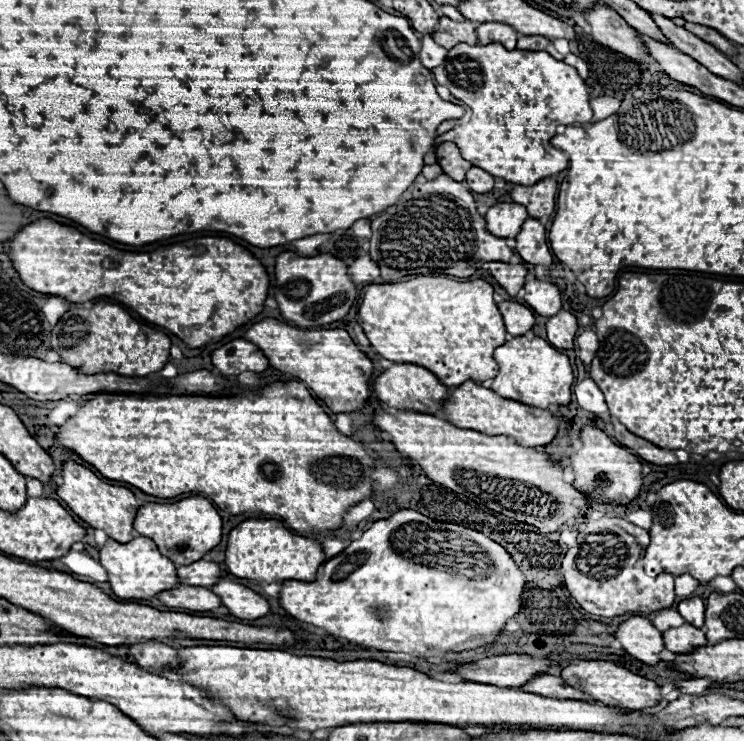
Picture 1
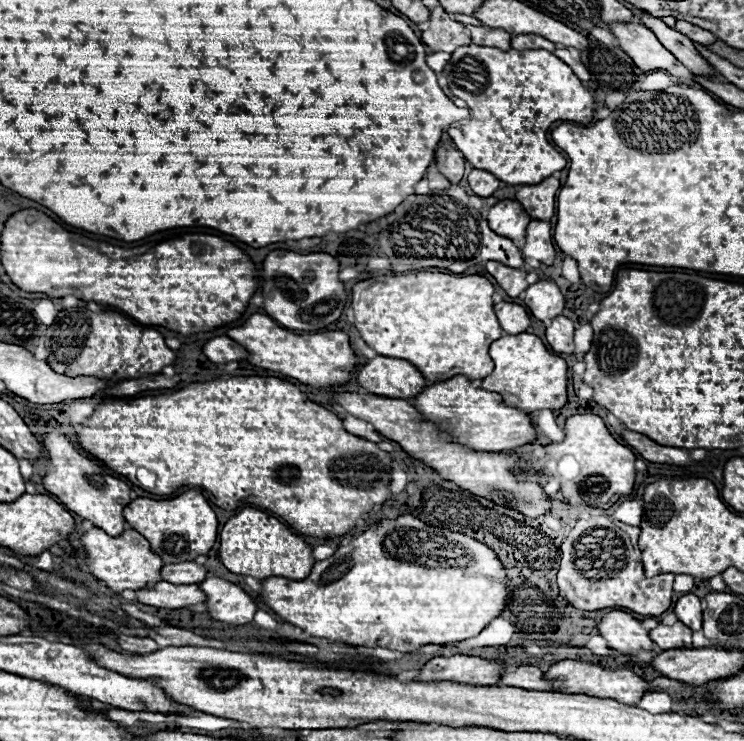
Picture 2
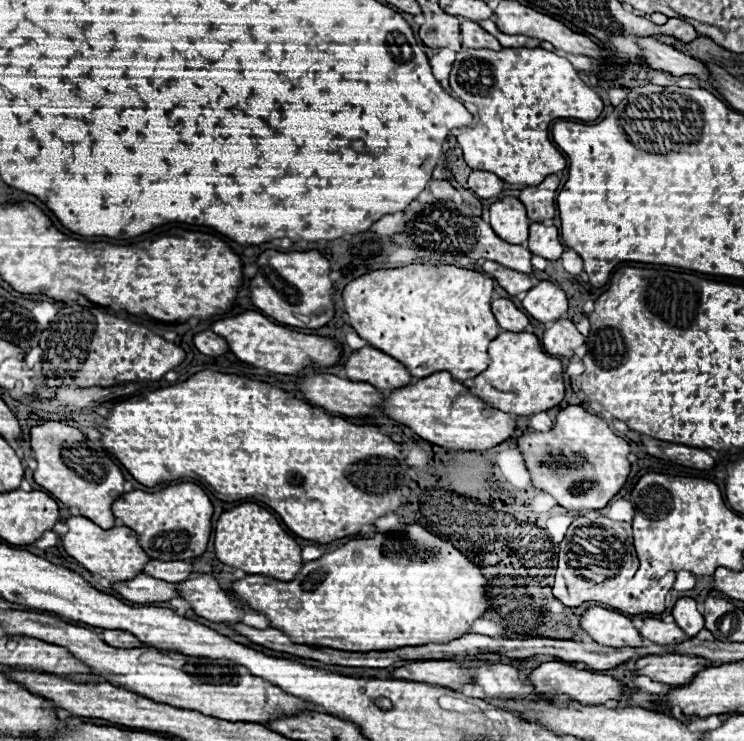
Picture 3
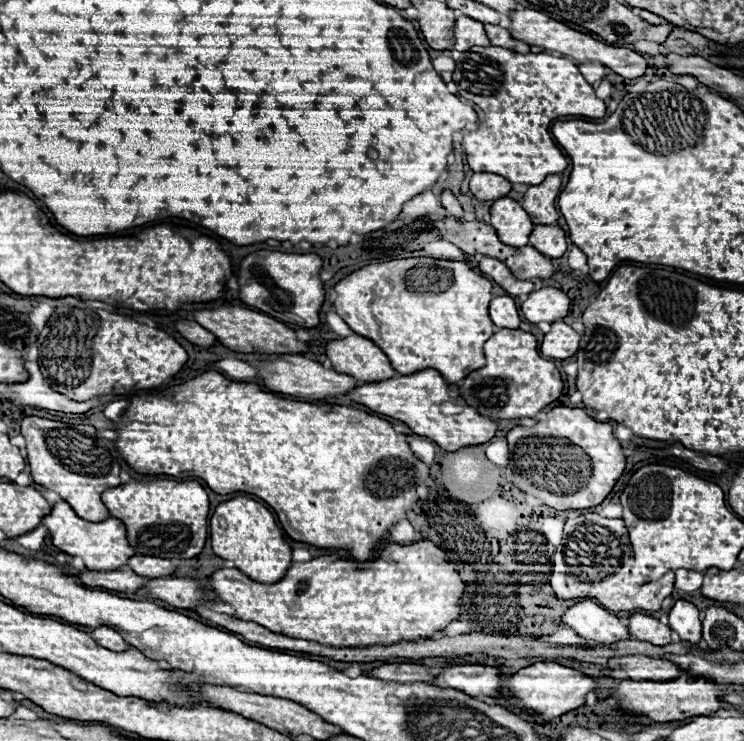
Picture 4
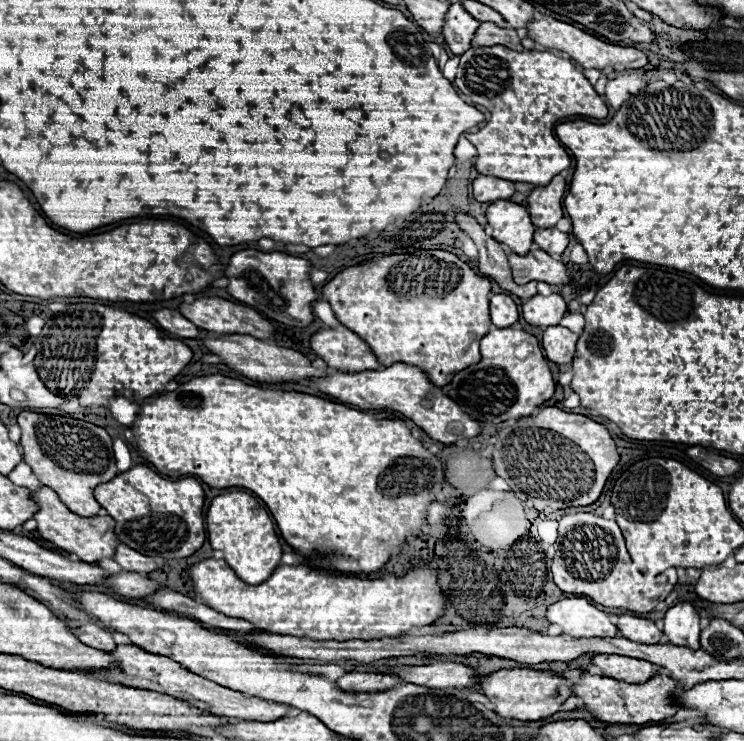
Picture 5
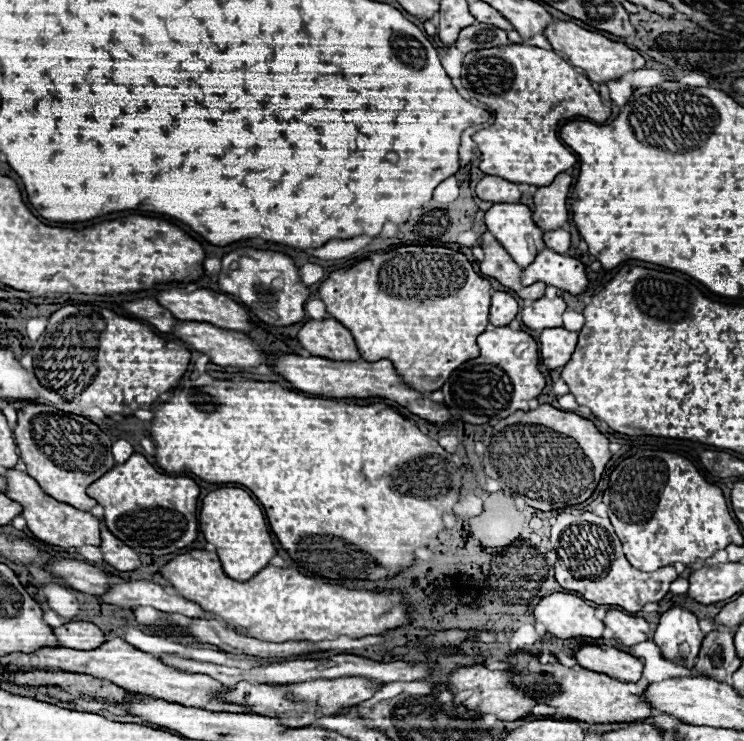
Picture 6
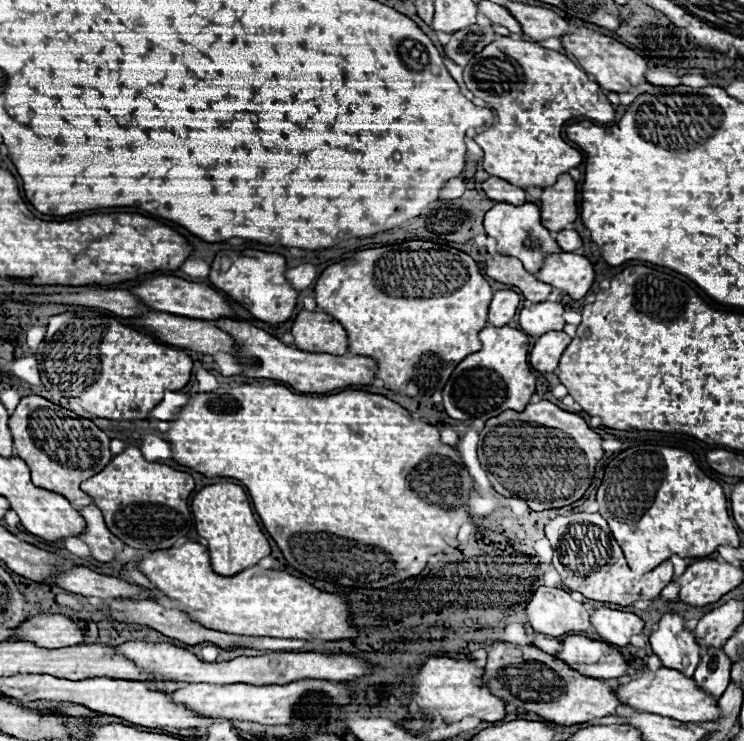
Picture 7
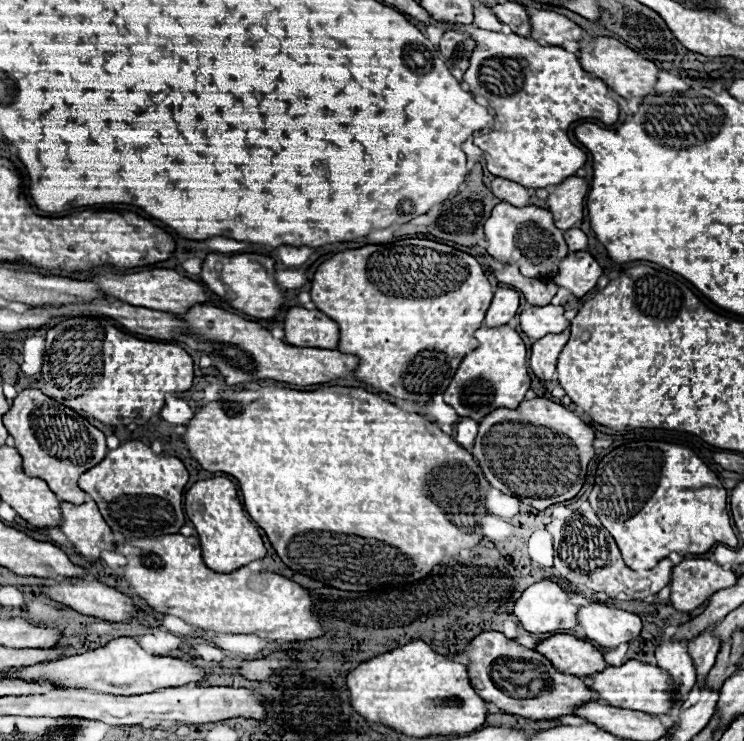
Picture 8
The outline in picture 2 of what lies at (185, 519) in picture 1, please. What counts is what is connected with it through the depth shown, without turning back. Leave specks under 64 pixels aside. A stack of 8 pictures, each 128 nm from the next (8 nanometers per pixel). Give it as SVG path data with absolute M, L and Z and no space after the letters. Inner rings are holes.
M188 490L170 500L150 500L150 498L136 498L124 508L126 522L138 530L148 542L150 548L160 556L166 564L194 560L200 554L206 554L218 536L218 520L208 504L208 500L198 490Z

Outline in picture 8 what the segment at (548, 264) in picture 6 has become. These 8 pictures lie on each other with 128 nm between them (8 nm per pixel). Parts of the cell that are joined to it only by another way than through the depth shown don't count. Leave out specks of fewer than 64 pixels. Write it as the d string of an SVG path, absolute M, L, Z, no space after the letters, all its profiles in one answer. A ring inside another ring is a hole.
M572 252L566 256L566 260L562 260L562 264L558 264L558 272L552 276L554 284L564 286L568 290L572 290L574 296L582 298L586 292L590 292L598 278L602 276L602 268L596 262L596 258L590 252Z

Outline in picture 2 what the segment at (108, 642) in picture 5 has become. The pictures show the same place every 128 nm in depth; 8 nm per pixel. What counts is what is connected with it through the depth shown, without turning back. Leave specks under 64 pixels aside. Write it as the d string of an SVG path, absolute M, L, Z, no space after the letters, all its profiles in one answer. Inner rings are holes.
M120 634L118 644L122 646L122 650L130 654L148 654L160 648L152 638L140 638L140 636L128 636L128 634Z

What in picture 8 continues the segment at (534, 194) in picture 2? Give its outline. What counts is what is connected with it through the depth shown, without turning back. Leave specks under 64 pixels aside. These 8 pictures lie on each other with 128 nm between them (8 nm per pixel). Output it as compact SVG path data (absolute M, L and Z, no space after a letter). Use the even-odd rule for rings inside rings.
M578 176L566 178L562 184L558 184L558 188L550 192L546 202L560 230L570 230L582 220L586 192L588 192L588 184Z

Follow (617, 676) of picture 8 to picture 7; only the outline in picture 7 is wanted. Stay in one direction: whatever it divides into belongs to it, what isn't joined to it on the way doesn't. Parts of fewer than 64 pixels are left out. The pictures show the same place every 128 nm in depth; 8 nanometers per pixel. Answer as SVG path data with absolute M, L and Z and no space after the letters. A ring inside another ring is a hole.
M642 668L634 680L620 684L614 694L618 696L618 700L622 700L622 704L630 708L658 714L664 718L674 718L678 722L710 722L716 720L720 714L718 704L710 698L710 694L702 692L692 678L686 678L682 672L672 668Z

